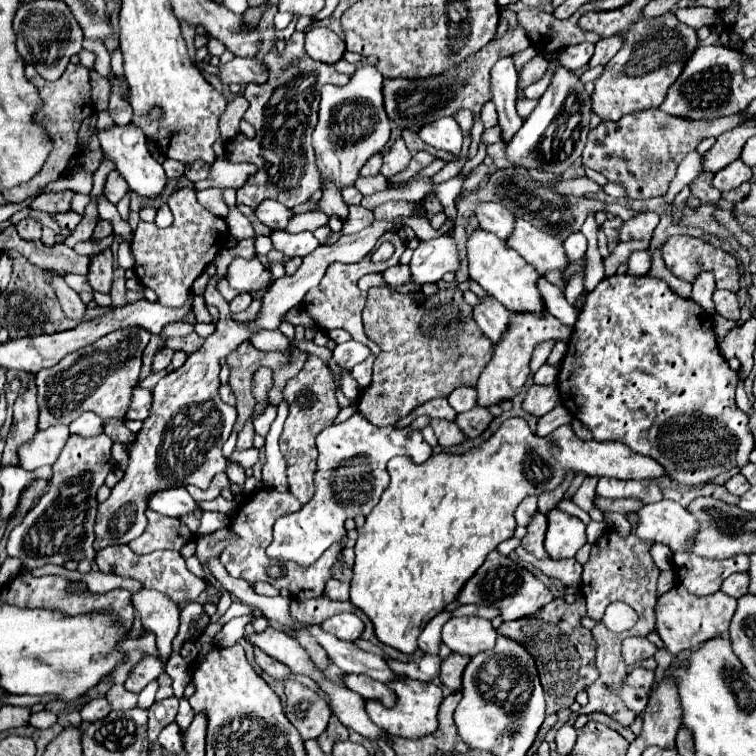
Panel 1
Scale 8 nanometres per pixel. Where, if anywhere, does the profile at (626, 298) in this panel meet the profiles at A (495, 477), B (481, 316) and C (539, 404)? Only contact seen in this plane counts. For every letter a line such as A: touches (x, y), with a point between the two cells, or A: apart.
A: touches (634, 451)
B: apart
C: touches (558, 392)

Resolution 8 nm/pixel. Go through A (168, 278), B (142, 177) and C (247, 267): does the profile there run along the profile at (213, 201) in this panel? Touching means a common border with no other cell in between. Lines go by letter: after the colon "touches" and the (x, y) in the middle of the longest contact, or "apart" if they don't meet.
A: touches (207, 208)
B: apart
C: apart

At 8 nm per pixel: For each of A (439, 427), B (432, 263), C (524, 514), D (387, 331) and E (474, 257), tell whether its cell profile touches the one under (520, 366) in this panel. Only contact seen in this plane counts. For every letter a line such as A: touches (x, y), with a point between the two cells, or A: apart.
A: apart
B: apart
C: apart
D: touches (485, 366)
E: touches (529, 312)

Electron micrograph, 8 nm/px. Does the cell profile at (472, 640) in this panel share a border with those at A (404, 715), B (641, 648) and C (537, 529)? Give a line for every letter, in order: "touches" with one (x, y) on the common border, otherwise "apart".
A: apart
B: apart
C: apart

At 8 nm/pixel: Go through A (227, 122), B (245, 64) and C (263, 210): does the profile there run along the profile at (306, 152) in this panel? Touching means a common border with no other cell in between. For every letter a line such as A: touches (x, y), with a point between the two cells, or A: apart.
A: touches (247, 103)
B: touches (267, 78)
C: touches (274, 200)

